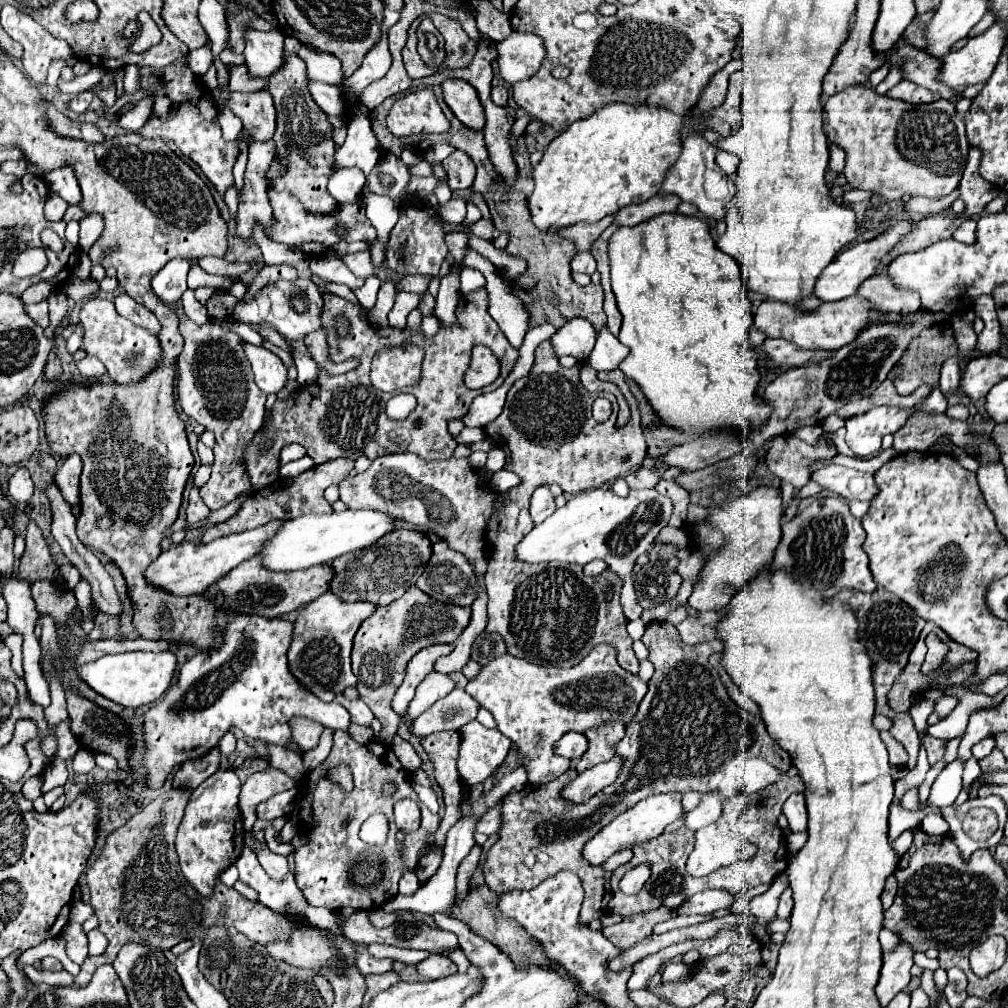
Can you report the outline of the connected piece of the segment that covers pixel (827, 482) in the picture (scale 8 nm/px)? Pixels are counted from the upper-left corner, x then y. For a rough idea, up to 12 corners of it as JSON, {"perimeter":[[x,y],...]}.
{"perimeter":[[834,463],[812,473],[826,491],[870,501],[878,493],[872,473]]}

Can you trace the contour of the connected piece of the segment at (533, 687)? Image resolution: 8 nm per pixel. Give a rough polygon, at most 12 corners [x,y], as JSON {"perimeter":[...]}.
{"perimeter":[[596,645],[570,669],[506,653],[466,685],[532,785],[564,733],[628,725],[646,689]]}

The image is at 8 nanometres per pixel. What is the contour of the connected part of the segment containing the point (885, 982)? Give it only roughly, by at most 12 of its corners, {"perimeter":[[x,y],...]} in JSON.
{"perimeter":[[914,951],[884,953],[876,997],[886,1007],[910,983]]}

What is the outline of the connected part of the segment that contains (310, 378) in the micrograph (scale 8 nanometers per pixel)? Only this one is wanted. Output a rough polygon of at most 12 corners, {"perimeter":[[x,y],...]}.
{"perimeter":[[296,349],[294,361],[302,387],[316,383],[318,363]]}

